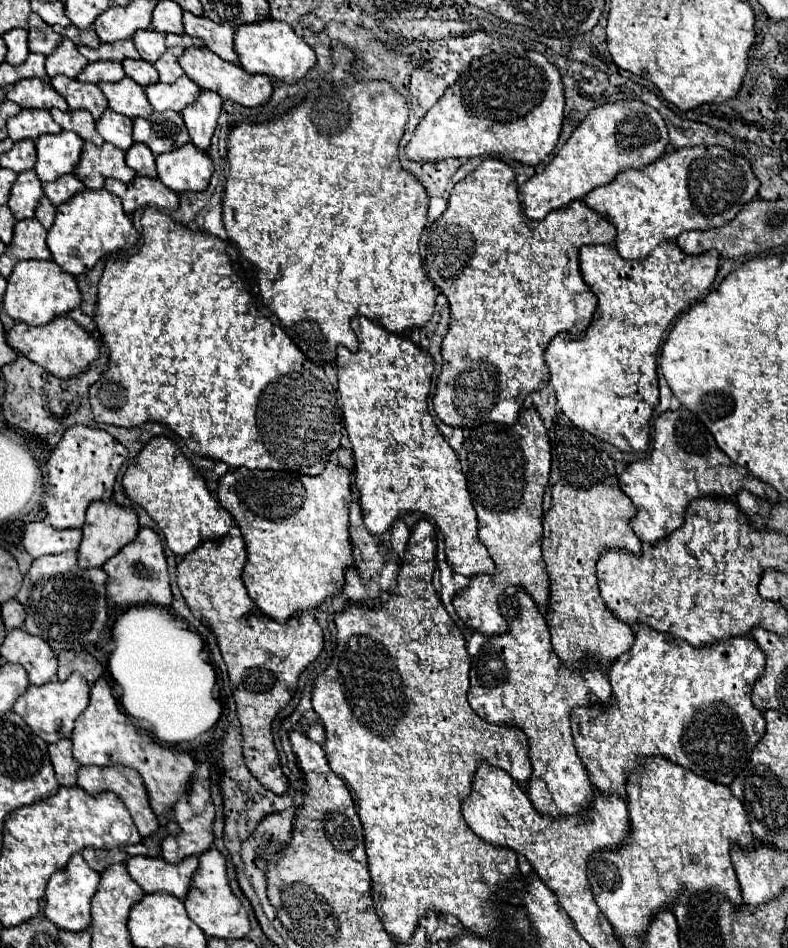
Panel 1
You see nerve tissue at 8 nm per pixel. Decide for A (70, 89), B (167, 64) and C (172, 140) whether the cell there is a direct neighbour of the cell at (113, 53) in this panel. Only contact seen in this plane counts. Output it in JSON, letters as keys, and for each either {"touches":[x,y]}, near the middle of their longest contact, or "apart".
{"A":"apart","B":"apart","C":"apart"}

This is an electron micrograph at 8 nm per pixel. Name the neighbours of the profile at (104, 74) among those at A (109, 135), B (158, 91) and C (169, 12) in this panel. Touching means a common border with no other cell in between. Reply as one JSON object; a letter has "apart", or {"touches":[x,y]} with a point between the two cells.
{"A":"apart","B":"apart","C":"apart"}

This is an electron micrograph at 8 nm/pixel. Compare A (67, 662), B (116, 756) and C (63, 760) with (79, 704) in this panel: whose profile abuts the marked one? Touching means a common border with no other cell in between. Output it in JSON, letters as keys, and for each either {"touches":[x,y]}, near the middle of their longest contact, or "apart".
{"A":{"touches":[77,673]},"B":{"touches":[81,712]},"C":{"touches":[59,740]}}

